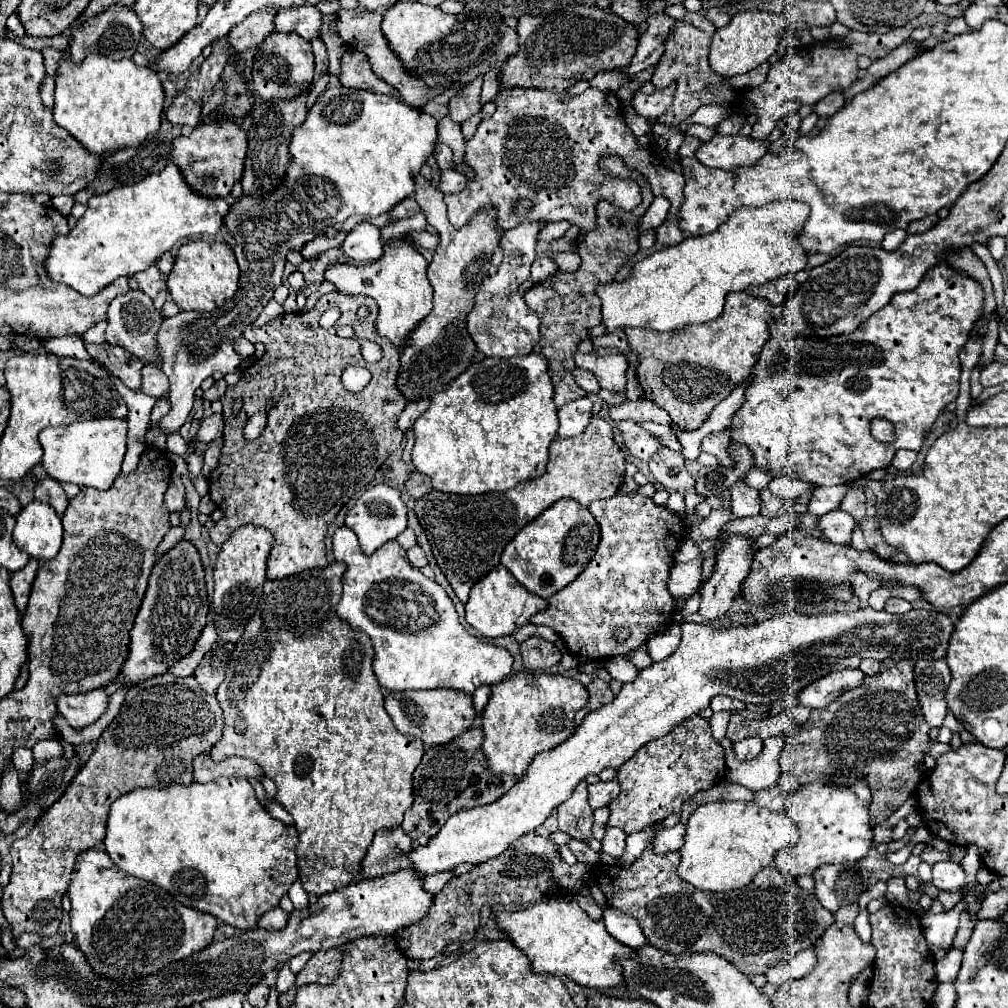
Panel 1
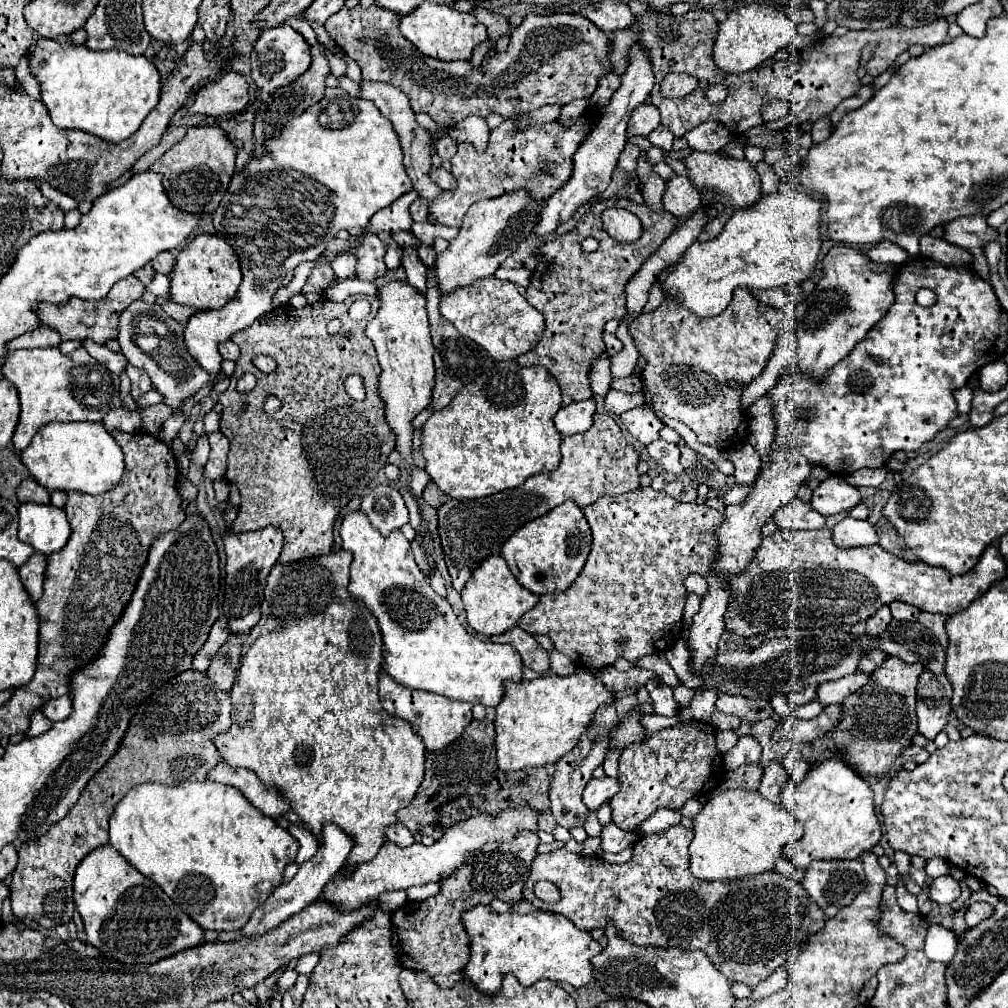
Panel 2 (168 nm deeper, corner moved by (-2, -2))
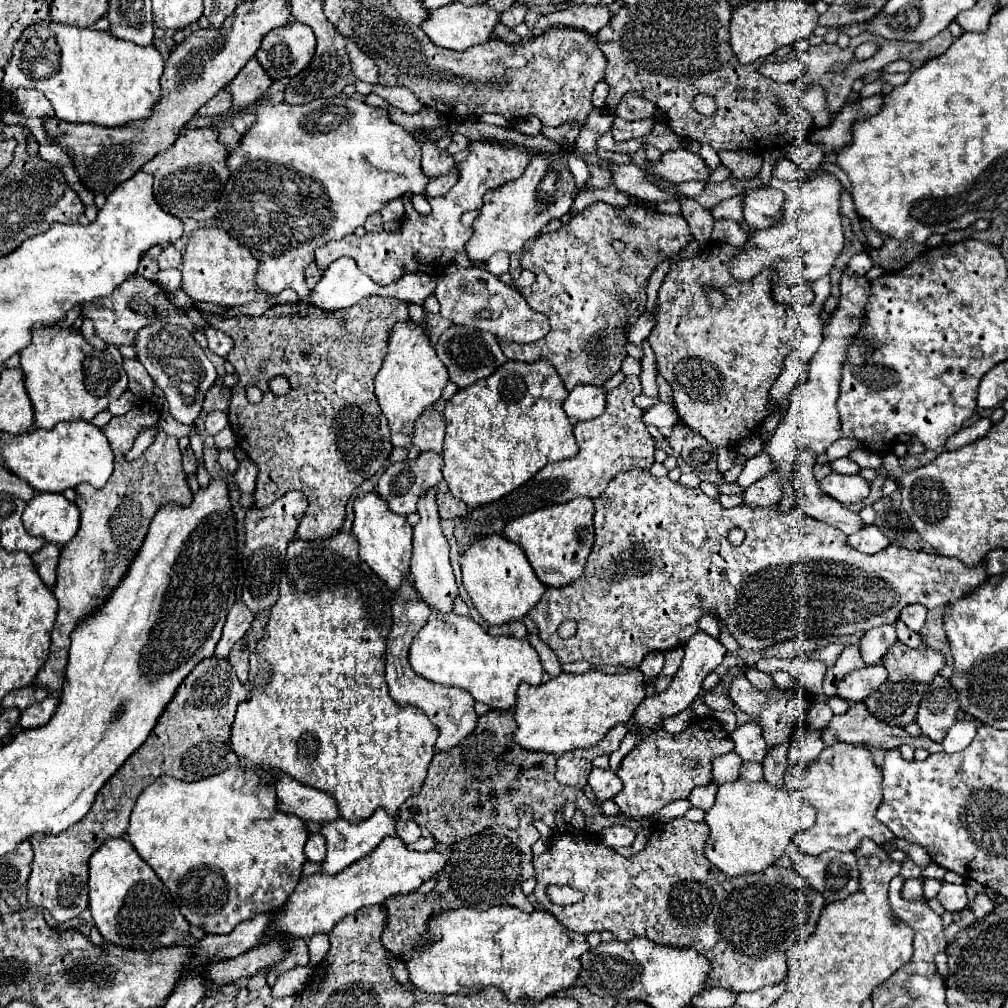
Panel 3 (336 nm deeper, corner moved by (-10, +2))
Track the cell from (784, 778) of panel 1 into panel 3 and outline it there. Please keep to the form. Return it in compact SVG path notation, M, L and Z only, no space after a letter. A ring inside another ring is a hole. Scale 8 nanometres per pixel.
M802 730L802 736L792 740L790 744L790 750L788 750L788 762L794 766L794 764L800 764L800 762L812 762L820 752L824 750L824 742L820 738L820 734L816 730Z

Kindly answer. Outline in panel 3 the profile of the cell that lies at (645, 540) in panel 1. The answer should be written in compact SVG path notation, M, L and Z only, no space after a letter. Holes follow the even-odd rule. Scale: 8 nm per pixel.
M632 468L628 472L620 472L616 474L610 484L606 486L606 490L594 498L594 546L592 552L586 560L586 568L584 574L574 580L568 586L562 588L546 588L544 596L538 600L538 604L528 612L528 616L536 622L538 626L538 636L540 640L554 650L554 654L558 656L558 662L566 664L566 662L590 662L590 664L602 664L602 666L626 666L626 668L638 668L642 658L652 652L666 652L666 650L674 650L674 648L682 648L700 628L698 628L698 620L700 616L704 616L704 612L712 614L714 618L720 618L730 636L746 650L764 650L772 644L778 642L786 642L790 638L818 638L818 636L850 636L850 634L858 634L858 632L866 632L870 628L882 626L882 624L894 624L902 612L904 606L908 604L922 604L926 608L938 608L938 606L946 606L952 604L954 600L964 598L966 594L970 594L972 590L976 590L984 580L986 580L986 570L984 564L980 566L964 566L960 560L956 558L946 558L946 556L938 556L938 554L926 554L922 550L908 550L896 544L890 544L888 548L884 548L882 552L868 556L862 554L858 550L854 550L848 544L846 534L842 534L838 528L832 528L830 524L812 520L812 516L804 516L804 512L800 512L800 508L792 506L788 512L780 512L778 508L748 508L746 504L736 506L736 508L722 508L718 498L710 498L706 496L700 488L684 488L680 482L672 482L668 476L652 476L648 470L642 468ZM730 528L744 528L746 530L746 538L740 546L732 546L728 542L728 530ZM564 620L574 620L576 622L576 634L570 638L560 638L558 636L558 626Z

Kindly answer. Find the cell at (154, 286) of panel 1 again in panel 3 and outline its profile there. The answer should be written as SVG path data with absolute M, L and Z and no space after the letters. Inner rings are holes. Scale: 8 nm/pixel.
M156 246L156 248L150 248L150 252L146 252L142 258L140 258L140 264L138 264L138 274L148 278L148 280L156 280L156 274L158 274L158 264L156 264L156 258L158 254L162 252L162 246Z

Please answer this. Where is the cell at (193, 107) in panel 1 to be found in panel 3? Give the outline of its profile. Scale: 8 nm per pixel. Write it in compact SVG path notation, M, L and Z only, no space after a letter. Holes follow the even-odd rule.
M252 58L238 76L228 84L228 90L234 98L234 106L248 106L256 102L272 84L272 78L266 76L264 68L260 68L258 60Z

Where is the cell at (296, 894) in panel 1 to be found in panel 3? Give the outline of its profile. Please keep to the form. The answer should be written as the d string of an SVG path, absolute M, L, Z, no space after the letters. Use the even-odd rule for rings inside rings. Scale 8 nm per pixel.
M310 834L304 852L306 852L308 860L320 864L324 860L324 856L326 856L326 840L324 840L324 836L322 834Z

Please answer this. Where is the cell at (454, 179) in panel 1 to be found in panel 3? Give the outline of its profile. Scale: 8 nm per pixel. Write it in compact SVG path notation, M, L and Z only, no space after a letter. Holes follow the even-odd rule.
M422 138L420 140L420 150L422 150L422 170L424 174L428 174L430 178L448 174L454 166L454 158L446 152L440 150L436 146L436 140L430 138Z

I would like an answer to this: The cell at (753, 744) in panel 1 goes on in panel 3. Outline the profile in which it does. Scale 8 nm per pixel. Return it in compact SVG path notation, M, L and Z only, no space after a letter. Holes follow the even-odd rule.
M748 722L738 726L732 734L732 740L736 744L734 752L742 758L742 760L752 760L752 762L762 762L762 758L766 756L766 742L762 736L762 728L758 722Z

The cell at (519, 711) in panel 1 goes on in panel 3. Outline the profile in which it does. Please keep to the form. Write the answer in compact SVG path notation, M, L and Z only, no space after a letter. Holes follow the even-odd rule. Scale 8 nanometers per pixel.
M590 670L584 674L560 674L540 686L520 684L514 712L514 720L518 722L514 740L526 750L554 756L562 756L574 748L590 748L598 744L612 726L626 724L644 698L646 682L640 670L620 674Z

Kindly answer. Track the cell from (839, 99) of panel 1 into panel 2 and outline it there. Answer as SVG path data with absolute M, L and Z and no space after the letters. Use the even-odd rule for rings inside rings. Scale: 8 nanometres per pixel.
M822 116L820 120L814 122L812 126L812 140L814 142L822 142L830 136L830 118L828 116Z

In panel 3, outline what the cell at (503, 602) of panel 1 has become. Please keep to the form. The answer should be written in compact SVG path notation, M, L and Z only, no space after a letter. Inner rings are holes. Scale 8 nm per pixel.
M500 534L476 540L460 556L460 568L466 592L470 594L480 616L490 626L500 626L510 620L524 618L532 604L536 604L546 590L546 586L532 572L532 566L528 564L524 550L518 544L512 544L510 540L504 540L504 536Z

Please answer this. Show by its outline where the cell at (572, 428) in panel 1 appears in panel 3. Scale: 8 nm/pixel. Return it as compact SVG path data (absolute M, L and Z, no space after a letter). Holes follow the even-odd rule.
M588 384L570 390L564 402L564 410L572 422L598 418L604 412L604 406L606 406L606 390L602 386L596 388Z

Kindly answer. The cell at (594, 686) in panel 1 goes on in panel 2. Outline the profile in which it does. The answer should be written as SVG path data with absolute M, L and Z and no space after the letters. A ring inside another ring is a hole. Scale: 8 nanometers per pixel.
M602 704L596 710L596 716L592 720L592 724L586 728L584 736L580 738L580 744L576 744L576 748L572 752L568 752L568 756L564 756L562 760L556 762L556 772L550 784L550 810L556 818L556 822L564 828L576 828L576 826L584 826L586 816L588 816L588 806L582 802L582 792L588 784L588 780L592 778L592 770L596 766L600 766L608 754L608 742L610 742L610 728L618 722L618 714L614 704Z

